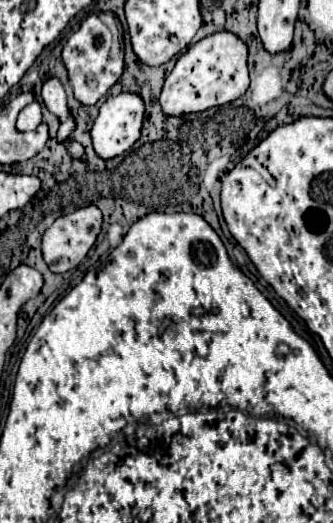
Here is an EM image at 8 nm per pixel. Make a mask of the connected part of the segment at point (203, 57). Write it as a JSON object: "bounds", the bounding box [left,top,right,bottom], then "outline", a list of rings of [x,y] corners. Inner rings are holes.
{"bounds":[159,30,249,116],"outline":[[[221,30],[205,36],[179,56],[175,68],[165,80],[159,96],[161,108],[167,116],[181,116],[189,112],[203,112],[211,106],[221,106],[237,100],[249,88],[247,44],[233,32]]]}

